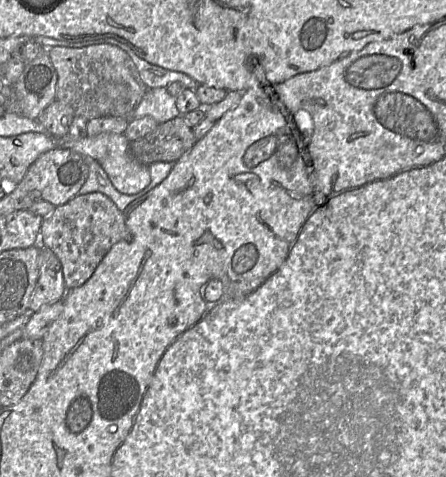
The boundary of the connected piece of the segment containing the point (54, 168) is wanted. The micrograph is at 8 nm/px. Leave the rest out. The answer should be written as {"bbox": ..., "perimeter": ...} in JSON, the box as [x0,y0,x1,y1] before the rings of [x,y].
{"bbox":[17,147,88,207],"perimeter":[[[57,147],[41,154],[17,186],[23,187],[34,201],[45,200],[56,207],[79,194],[87,176],[88,164],[85,156],[69,148]]]}

